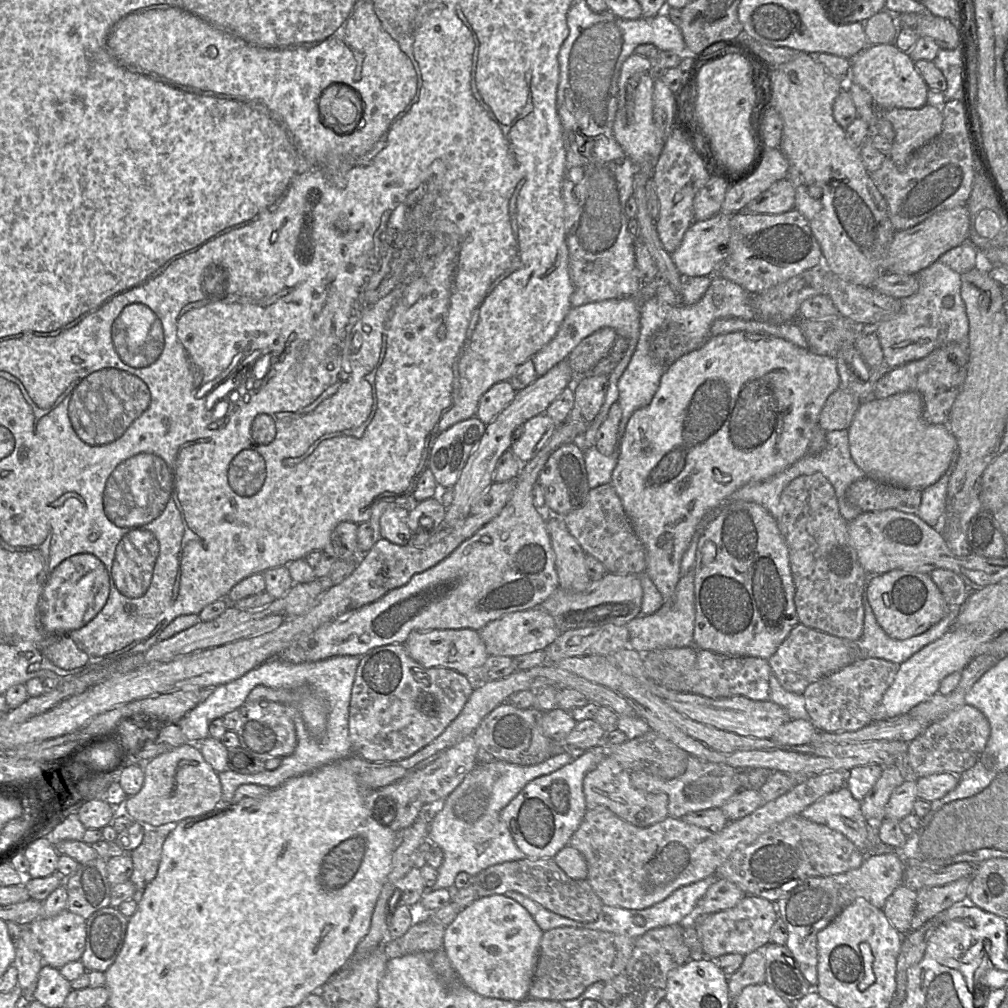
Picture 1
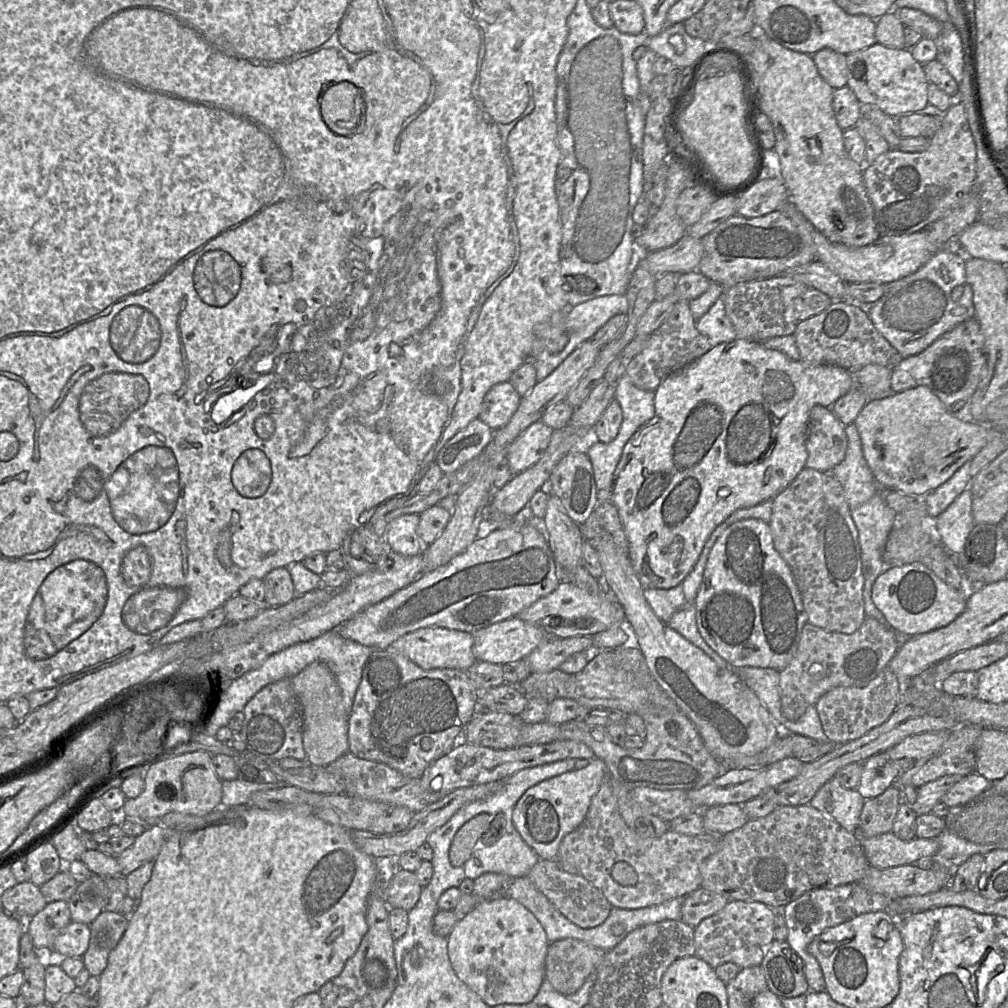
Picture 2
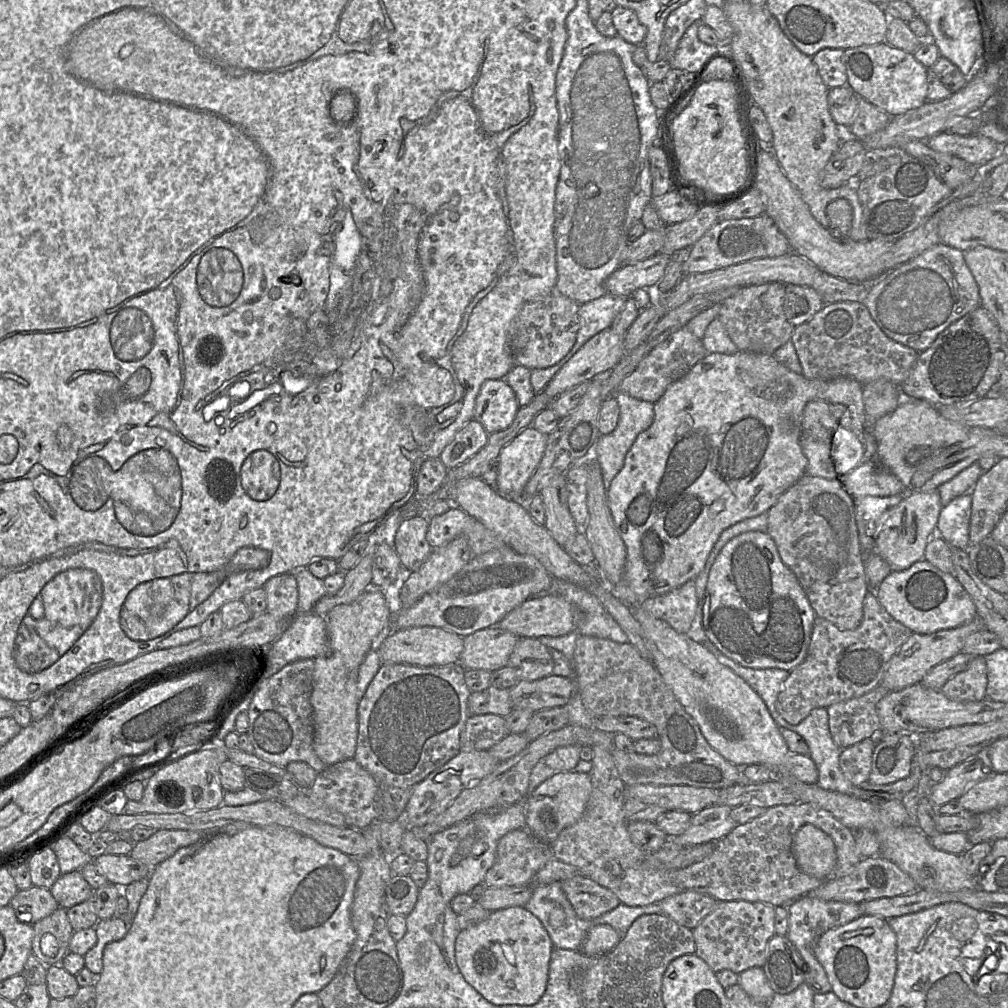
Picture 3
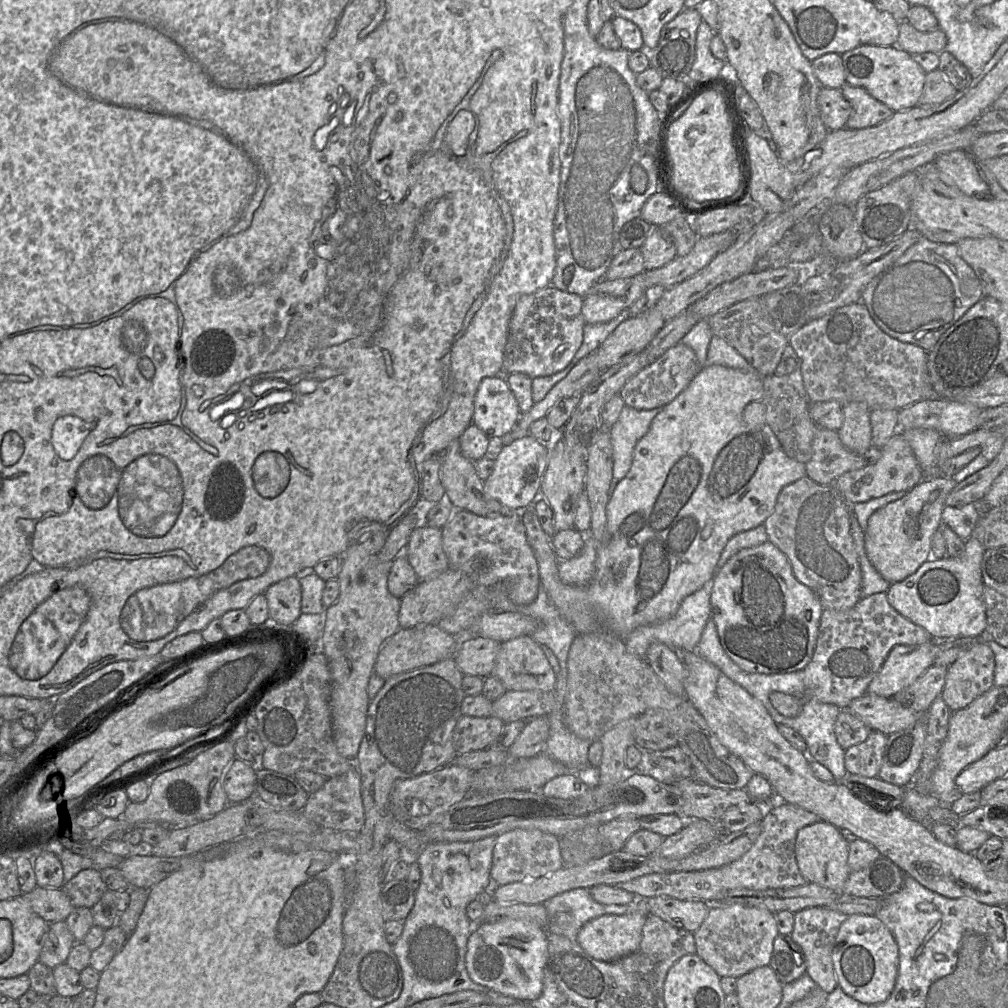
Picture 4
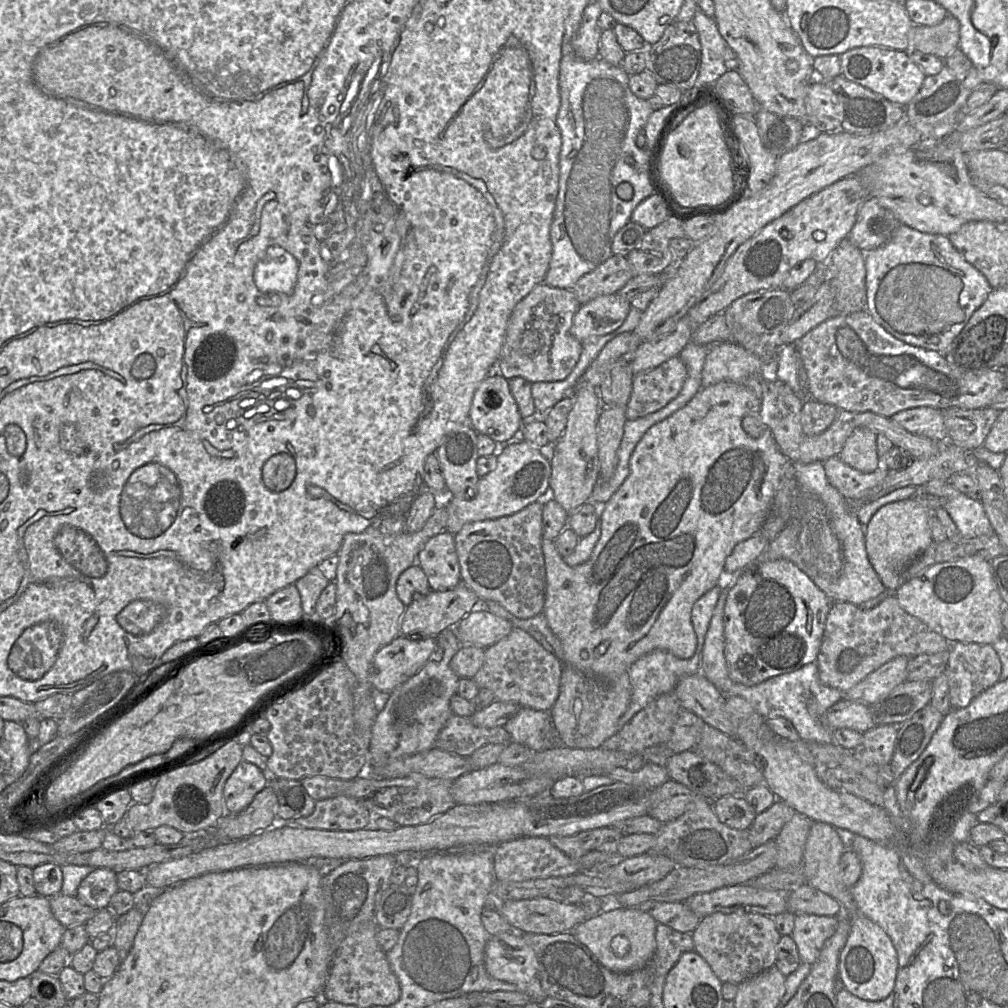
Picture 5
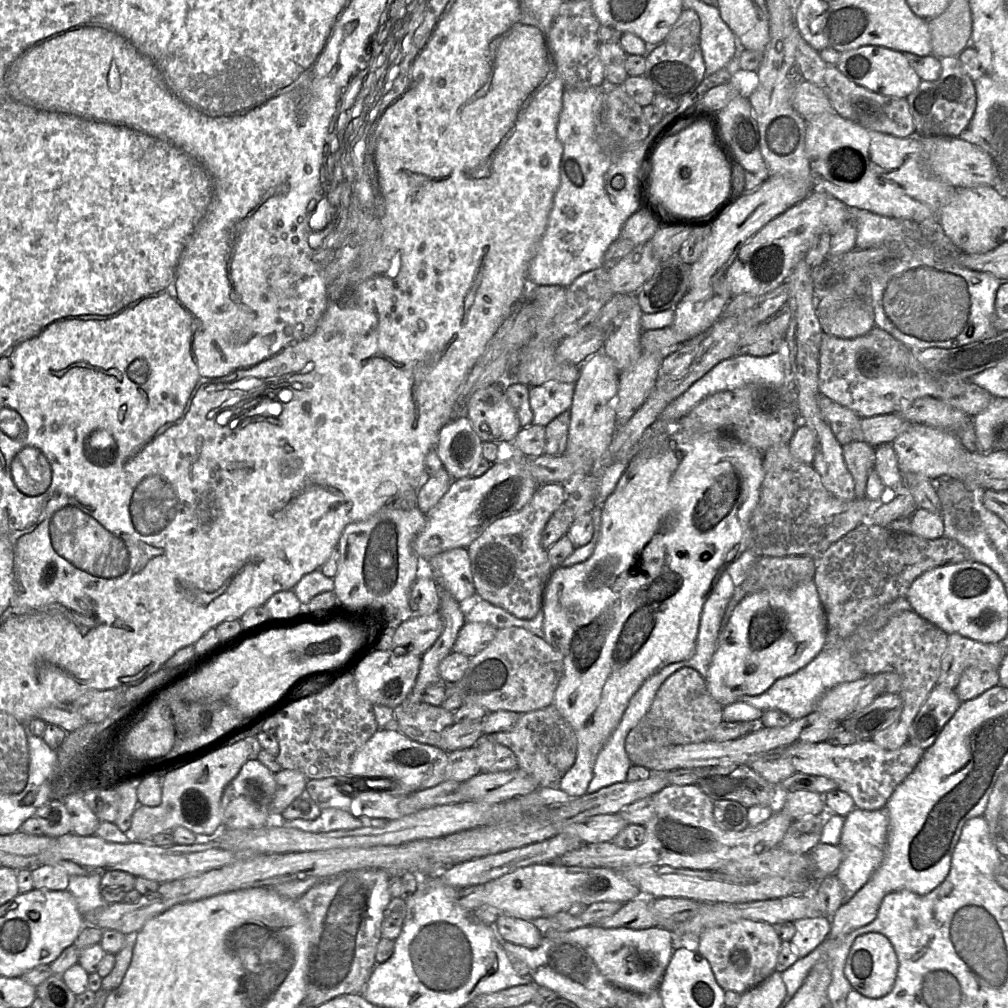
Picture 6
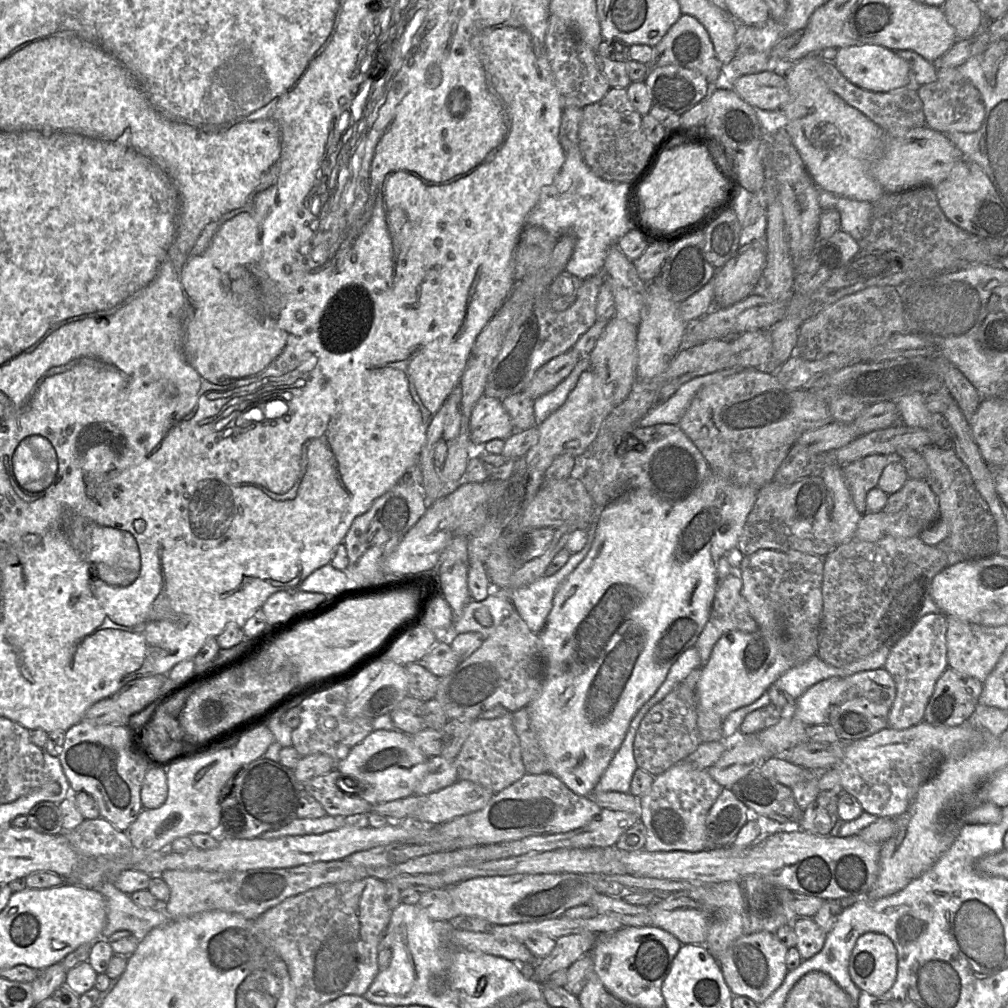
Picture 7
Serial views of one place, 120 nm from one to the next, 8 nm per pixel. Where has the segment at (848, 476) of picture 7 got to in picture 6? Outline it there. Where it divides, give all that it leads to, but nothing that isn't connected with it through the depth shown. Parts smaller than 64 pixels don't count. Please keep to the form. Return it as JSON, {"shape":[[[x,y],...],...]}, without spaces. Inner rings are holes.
{"shape":[[[854,441],[843,447],[846,466],[855,483],[855,497],[862,498],[866,492],[869,472],[874,468],[876,447]]]}

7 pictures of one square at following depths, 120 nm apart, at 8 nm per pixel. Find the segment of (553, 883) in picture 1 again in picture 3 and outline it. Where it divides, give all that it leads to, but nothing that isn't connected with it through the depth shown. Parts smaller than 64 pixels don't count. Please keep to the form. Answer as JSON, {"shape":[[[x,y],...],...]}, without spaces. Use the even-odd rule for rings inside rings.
{"shape":[[[575,875],[560,883],[575,913],[581,919],[594,919],[620,904],[620,900],[611,890],[582,875]]]}

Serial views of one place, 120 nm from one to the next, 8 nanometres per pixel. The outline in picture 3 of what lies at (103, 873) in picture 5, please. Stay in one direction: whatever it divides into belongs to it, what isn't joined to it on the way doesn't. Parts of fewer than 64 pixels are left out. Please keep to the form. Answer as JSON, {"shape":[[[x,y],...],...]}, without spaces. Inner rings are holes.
{"shape":[[[79,870],[62,874],[49,889],[59,907],[69,909],[94,895],[93,888]]]}

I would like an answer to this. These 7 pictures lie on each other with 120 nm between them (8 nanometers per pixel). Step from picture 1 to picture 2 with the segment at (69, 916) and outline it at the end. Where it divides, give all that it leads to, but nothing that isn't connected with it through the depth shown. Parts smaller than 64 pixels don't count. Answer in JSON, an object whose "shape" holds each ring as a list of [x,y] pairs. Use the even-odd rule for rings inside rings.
{"shape":[[[71,921],[54,939],[52,953],[57,958],[82,957],[89,939],[89,925]]]}

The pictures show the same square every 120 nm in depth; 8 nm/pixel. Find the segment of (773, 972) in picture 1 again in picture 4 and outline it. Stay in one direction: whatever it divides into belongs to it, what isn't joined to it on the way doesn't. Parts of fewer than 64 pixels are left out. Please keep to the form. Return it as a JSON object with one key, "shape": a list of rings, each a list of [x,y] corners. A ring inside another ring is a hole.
{"shape":[[[778,934],[768,965],[784,986],[806,973],[806,961],[802,949],[790,935]]]}

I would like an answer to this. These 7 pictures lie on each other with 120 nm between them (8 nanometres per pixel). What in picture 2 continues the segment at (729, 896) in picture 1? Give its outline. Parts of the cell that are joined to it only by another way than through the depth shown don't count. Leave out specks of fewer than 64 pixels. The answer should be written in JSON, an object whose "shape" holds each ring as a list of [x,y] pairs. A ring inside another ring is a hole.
{"shape":[[[699,887],[683,897],[681,921],[695,928],[703,919],[721,911],[728,902],[721,894]]]}

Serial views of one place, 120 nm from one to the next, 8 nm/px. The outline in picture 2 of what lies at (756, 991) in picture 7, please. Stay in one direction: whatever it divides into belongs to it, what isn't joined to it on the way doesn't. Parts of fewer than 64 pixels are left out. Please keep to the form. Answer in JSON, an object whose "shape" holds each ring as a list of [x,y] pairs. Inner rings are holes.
{"shape":[[[729,901],[721,911],[703,919],[694,928],[695,955],[714,969],[726,962],[733,962],[740,968],[759,966],[767,948],[774,940],[776,913],[776,910],[759,901]]]}

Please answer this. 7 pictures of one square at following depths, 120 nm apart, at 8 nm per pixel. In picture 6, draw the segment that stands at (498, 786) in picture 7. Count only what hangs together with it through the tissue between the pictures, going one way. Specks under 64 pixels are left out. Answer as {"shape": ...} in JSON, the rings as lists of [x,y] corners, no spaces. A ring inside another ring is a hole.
{"shape":[[[483,734],[473,747],[476,749],[477,763],[481,772],[504,772],[519,767],[516,754],[486,734]]]}

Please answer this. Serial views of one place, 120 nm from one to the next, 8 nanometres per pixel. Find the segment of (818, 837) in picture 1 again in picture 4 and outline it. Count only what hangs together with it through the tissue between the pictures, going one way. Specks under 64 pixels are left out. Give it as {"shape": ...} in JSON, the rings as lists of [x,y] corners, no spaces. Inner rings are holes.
{"shape":[[[777,802],[766,807],[761,820],[761,833],[752,847],[738,860],[727,865],[702,871],[654,873],[616,884],[615,887],[631,892],[641,899],[670,896],[680,900],[701,900],[715,904],[736,888],[765,890],[794,888],[805,885],[795,857],[796,836],[800,829],[821,821],[820,817],[799,806]]]}

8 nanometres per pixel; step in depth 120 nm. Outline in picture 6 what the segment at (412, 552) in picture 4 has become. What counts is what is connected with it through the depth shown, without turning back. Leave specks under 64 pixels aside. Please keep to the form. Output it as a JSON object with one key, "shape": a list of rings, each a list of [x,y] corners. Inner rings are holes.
{"shape":[[[467,548],[441,552],[427,563],[439,588],[447,590],[458,602],[476,594]]]}

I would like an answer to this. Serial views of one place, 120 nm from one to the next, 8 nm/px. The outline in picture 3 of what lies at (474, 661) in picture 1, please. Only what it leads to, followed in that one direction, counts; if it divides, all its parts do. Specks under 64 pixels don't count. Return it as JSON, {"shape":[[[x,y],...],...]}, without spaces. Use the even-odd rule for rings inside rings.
{"shape":[[[411,627],[394,629],[387,637],[381,638],[374,648],[379,652],[381,665],[444,666],[460,662],[461,653],[464,649],[464,638],[440,627]]]}

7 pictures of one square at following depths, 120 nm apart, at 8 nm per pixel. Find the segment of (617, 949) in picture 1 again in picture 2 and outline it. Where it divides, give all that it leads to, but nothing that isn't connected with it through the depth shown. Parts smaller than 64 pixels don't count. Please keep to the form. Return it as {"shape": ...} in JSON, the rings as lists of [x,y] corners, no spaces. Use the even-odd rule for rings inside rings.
{"shape":[[[574,938],[554,941],[547,950],[545,978],[557,992],[571,995],[598,967],[606,952]]]}

